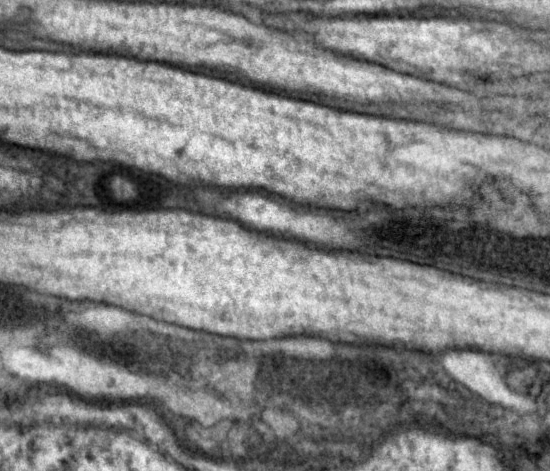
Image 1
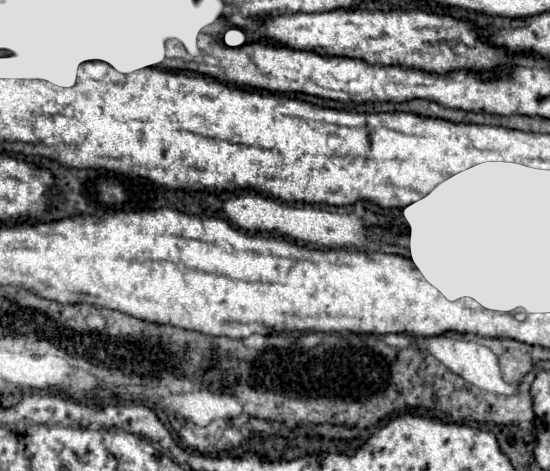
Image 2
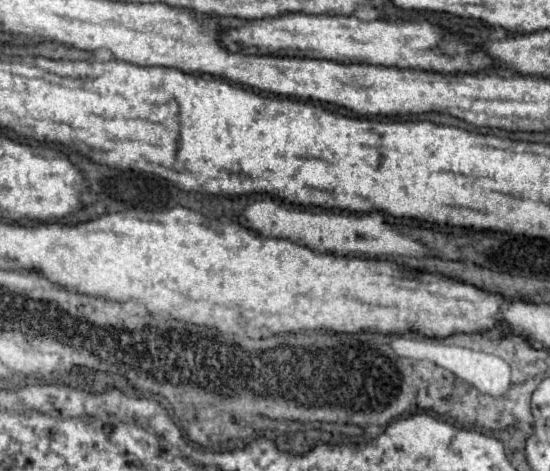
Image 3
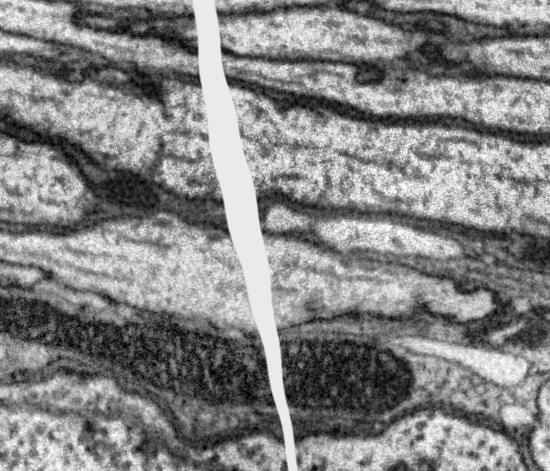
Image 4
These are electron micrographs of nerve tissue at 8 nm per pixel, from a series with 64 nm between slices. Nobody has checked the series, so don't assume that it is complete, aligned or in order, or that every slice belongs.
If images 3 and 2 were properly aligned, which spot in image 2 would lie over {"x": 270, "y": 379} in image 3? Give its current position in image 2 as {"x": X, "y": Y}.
{"x": 263, "y": 377}

